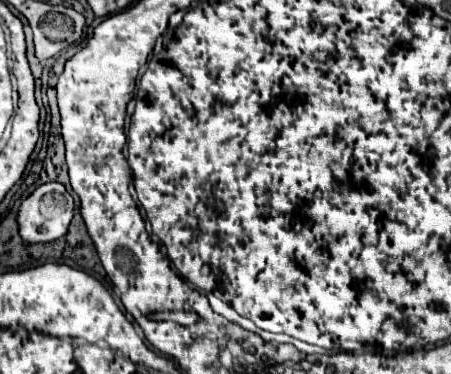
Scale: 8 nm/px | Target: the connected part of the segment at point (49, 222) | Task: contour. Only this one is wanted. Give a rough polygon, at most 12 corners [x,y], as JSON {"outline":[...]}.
{"outline":[[60,182],[38,186],[20,206],[24,242],[66,234],[74,198]]}

